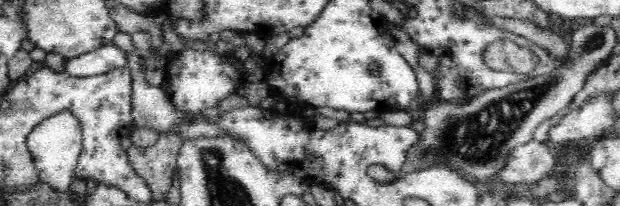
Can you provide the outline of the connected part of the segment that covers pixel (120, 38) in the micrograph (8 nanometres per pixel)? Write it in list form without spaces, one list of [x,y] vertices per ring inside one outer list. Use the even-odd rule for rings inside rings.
[[[118,31],[113,38],[114,45],[127,54],[127,69],[132,77],[132,98],[131,98],[131,115],[133,118],[133,128],[153,128],[159,134],[166,132],[177,132],[181,138],[186,140],[194,140],[205,136],[206,138],[232,138],[232,135],[226,133],[226,129],[218,127],[212,120],[205,119],[202,116],[190,117],[188,113],[178,110],[167,96],[167,92],[161,87],[153,87],[146,81],[144,74],[144,61],[142,56],[134,47],[132,35]]]

